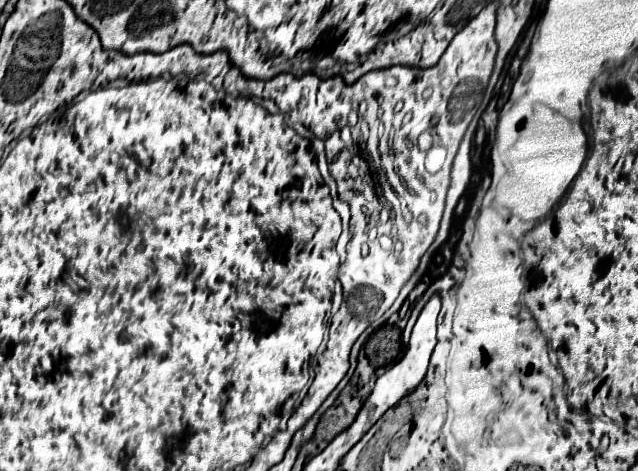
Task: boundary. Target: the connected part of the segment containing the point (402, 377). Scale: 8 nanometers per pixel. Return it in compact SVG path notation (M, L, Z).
M438 294L432 296L430 302L424 306L424 310L422 310L422 314L418 316L418 320L416 320L416 324L414 324L414 330L411 332L406 356L404 356L398 364L394 364L384 376L380 376L380 378L376 380L376 386L374 386L374 390L372 390L368 402L364 402L360 414L358 414L356 420L354 420L354 424L348 428L348 444L350 444L348 450L384 416L384 412L386 412L388 408L398 406L400 400L406 398L406 396L410 396L410 394L418 388L418 384L424 380L426 370L428 370L430 354L432 354L432 350L434 350L434 346L436 346L436 318L438 318L438 312L440 312L441 307L441 297L438 296Z

